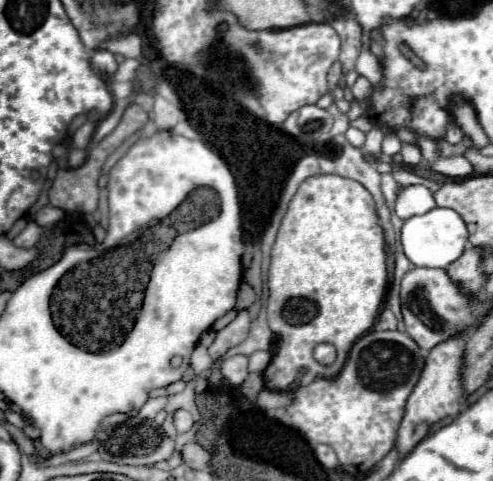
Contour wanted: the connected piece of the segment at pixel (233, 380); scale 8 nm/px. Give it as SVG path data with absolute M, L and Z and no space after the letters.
M233 355L227 357L221 365L221 373L223 377L231 383L231 385L241 385L247 377L247 357L245 355Z

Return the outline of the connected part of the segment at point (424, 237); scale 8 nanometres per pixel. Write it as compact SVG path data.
M435 207L425 215L411 217L403 223L401 229L401 245L407 255L407 259L415 267L435 267L435 269L445 269L449 263L461 257L463 249L467 243L467 227L459 213L453 209L441 209Z

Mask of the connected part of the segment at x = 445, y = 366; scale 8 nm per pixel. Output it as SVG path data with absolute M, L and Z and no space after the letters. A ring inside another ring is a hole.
M457 335L457 337L451 337L451 339L435 345L435 349L431 349L429 355L425 357L423 373L419 375L419 381L407 399L405 415L403 415L399 433L397 433L397 449L399 449L401 457L407 455L429 433L431 423L441 421L447 415L461 413L463 381L459 377L459 369L463 363L463 345L465 345L465 335Z

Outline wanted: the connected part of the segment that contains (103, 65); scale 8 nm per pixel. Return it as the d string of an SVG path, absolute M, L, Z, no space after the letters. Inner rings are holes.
M99 49L99 51L93 53L91 65L93 65L93 69L97 69L97 71L101 71L101 73L107 73L107 75L111 75L111 73L117 71L117 61L115 61L113 53L103 51L103 49Z

